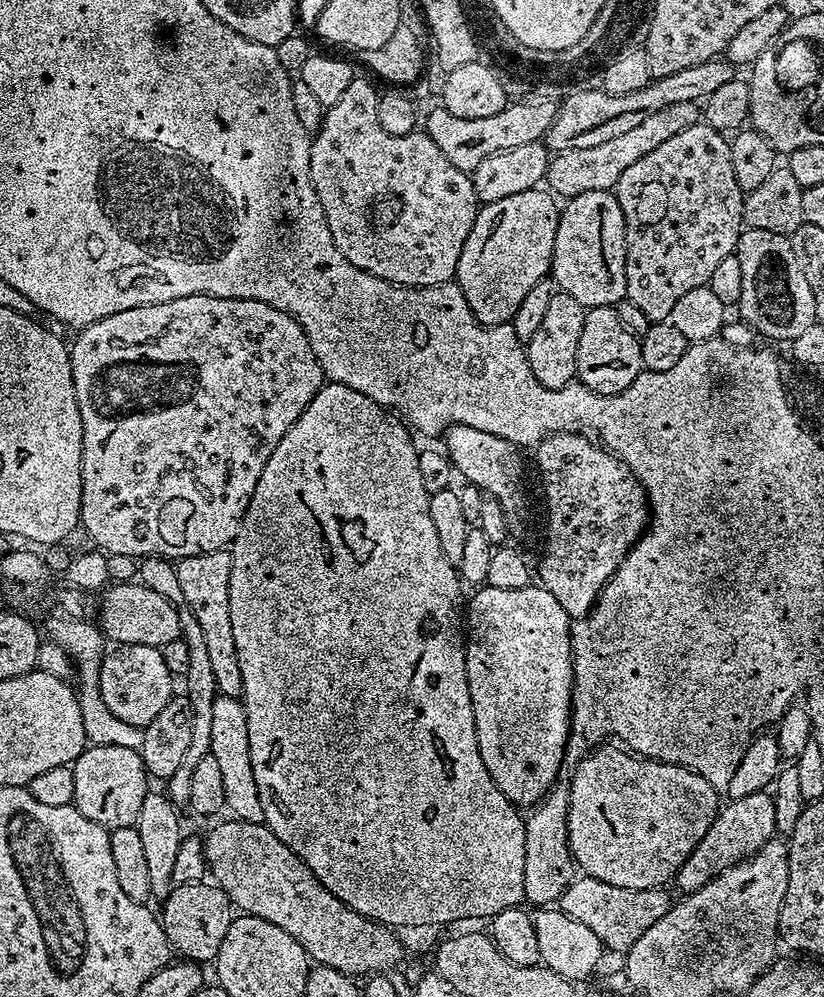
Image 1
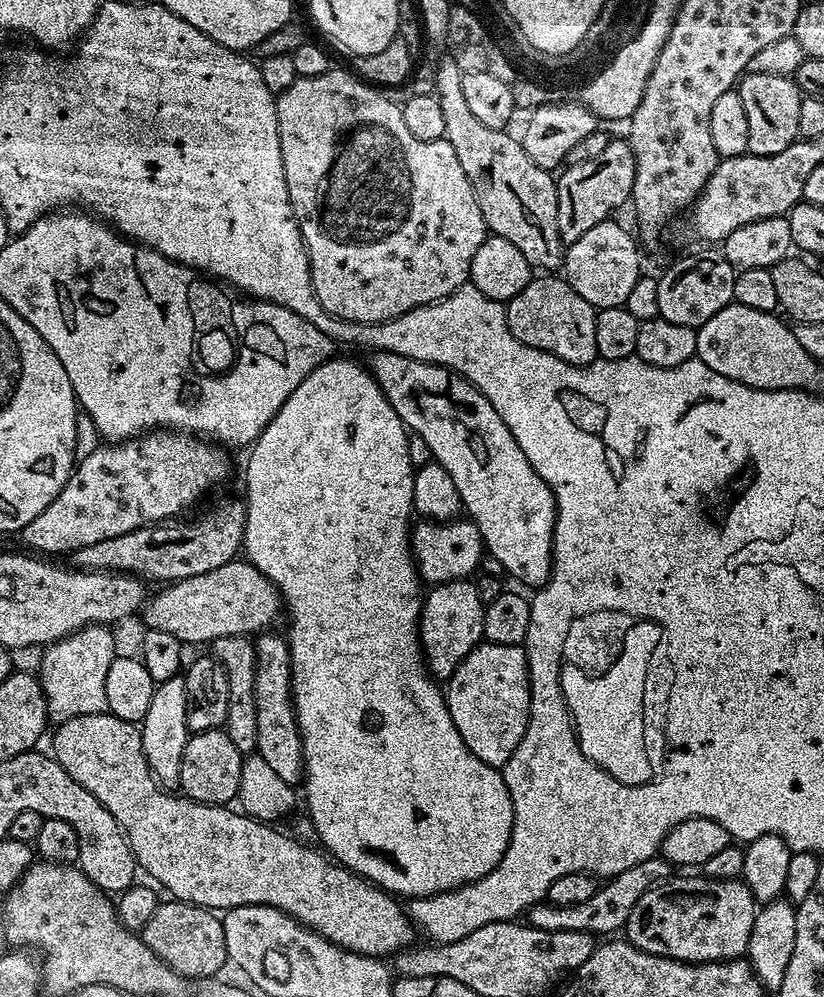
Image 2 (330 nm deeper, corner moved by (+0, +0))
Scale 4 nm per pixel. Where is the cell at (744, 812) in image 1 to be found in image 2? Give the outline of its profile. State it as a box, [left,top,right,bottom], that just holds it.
[626,874,758,964]

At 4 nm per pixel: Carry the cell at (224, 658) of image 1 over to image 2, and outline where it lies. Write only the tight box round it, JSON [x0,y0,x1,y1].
[255,630,304,786]

